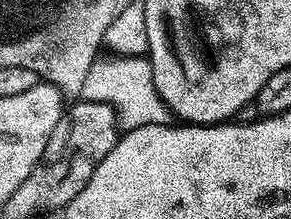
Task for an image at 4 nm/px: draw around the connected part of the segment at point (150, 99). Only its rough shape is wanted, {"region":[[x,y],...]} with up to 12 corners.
{"region":[[144,56],[97,59],[79,95],[125,129],[169,123]]}

